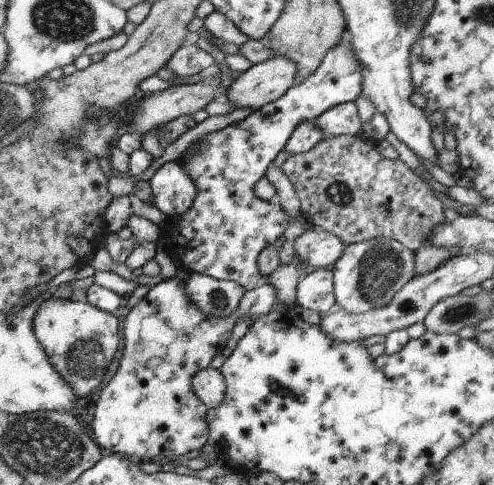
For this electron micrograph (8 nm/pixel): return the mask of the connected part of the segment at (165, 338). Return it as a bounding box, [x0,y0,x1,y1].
[89,268,278,464]

